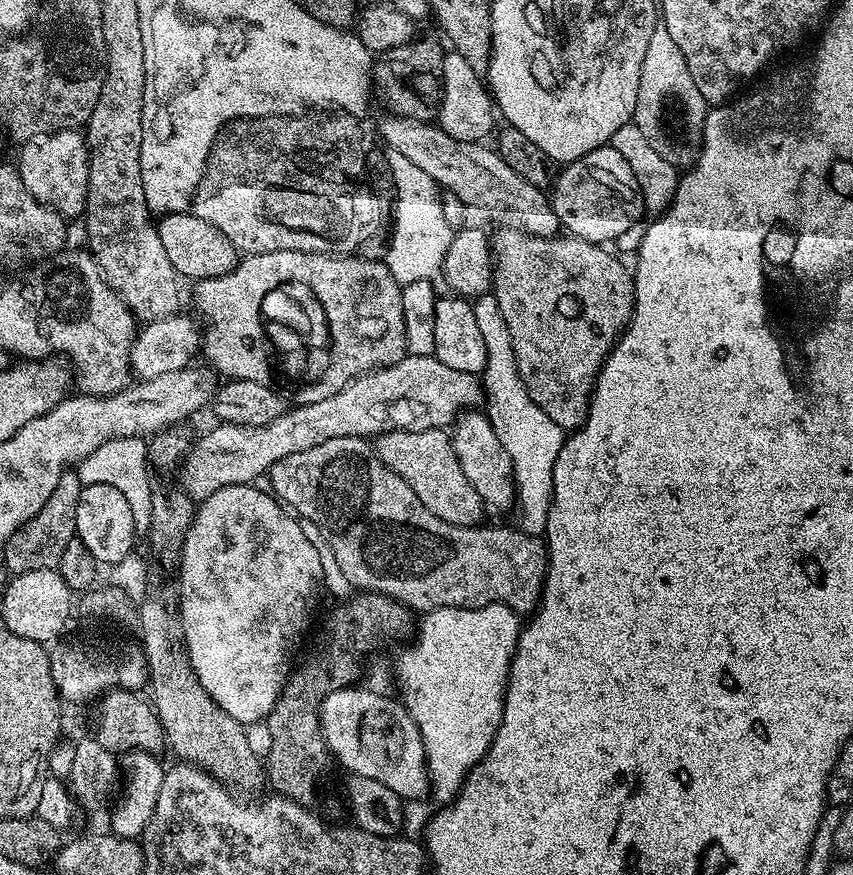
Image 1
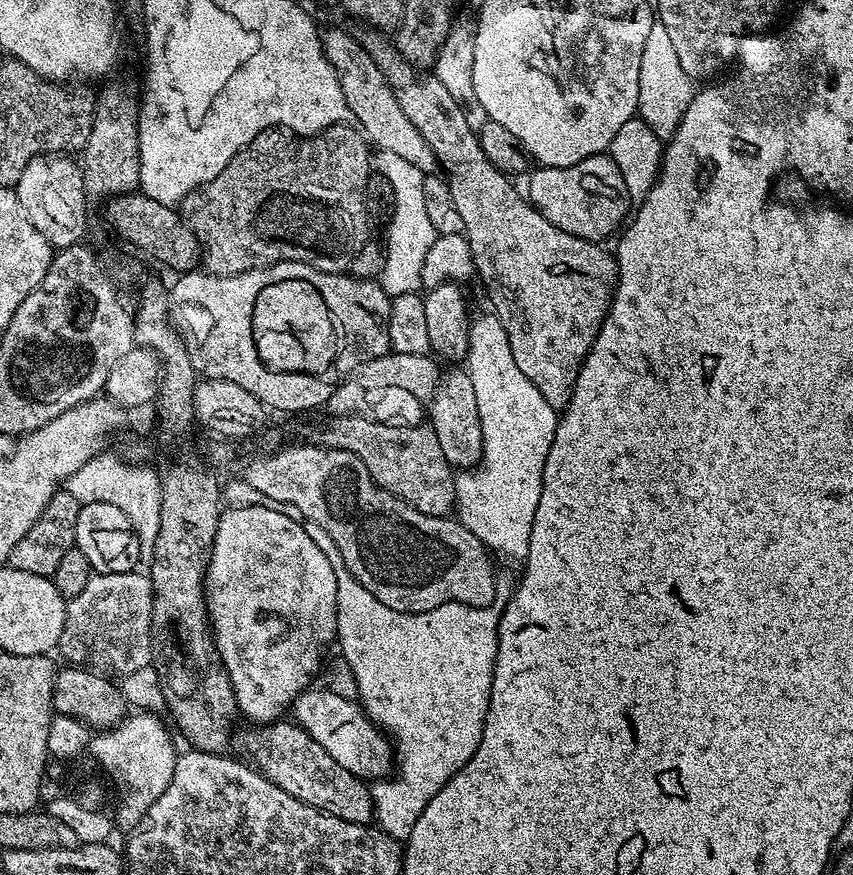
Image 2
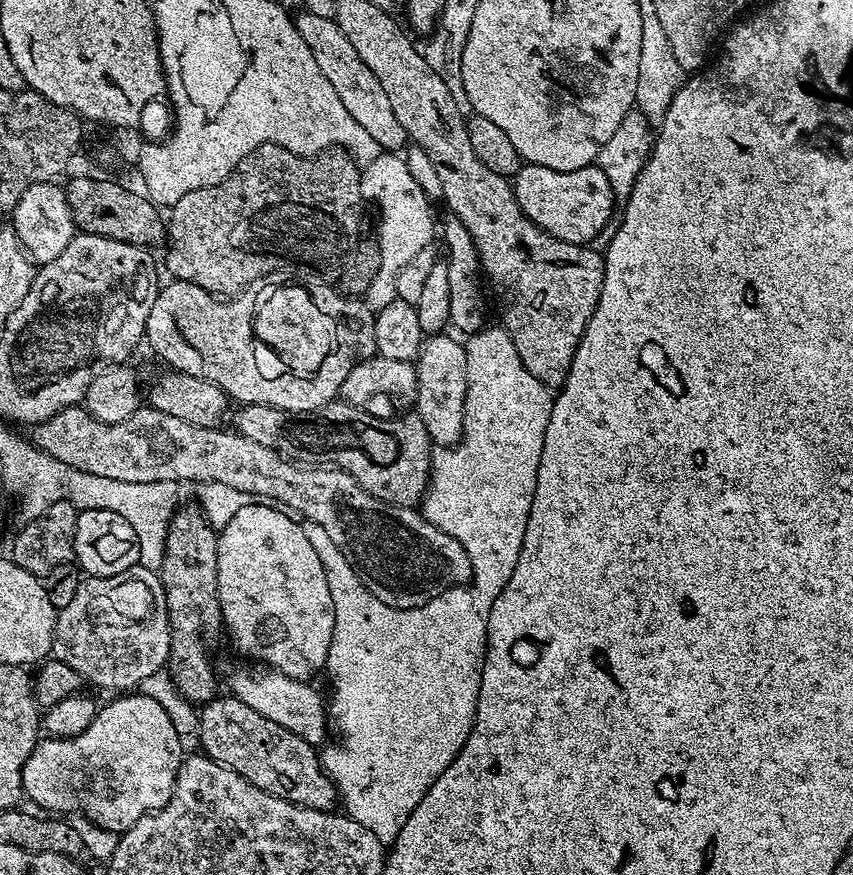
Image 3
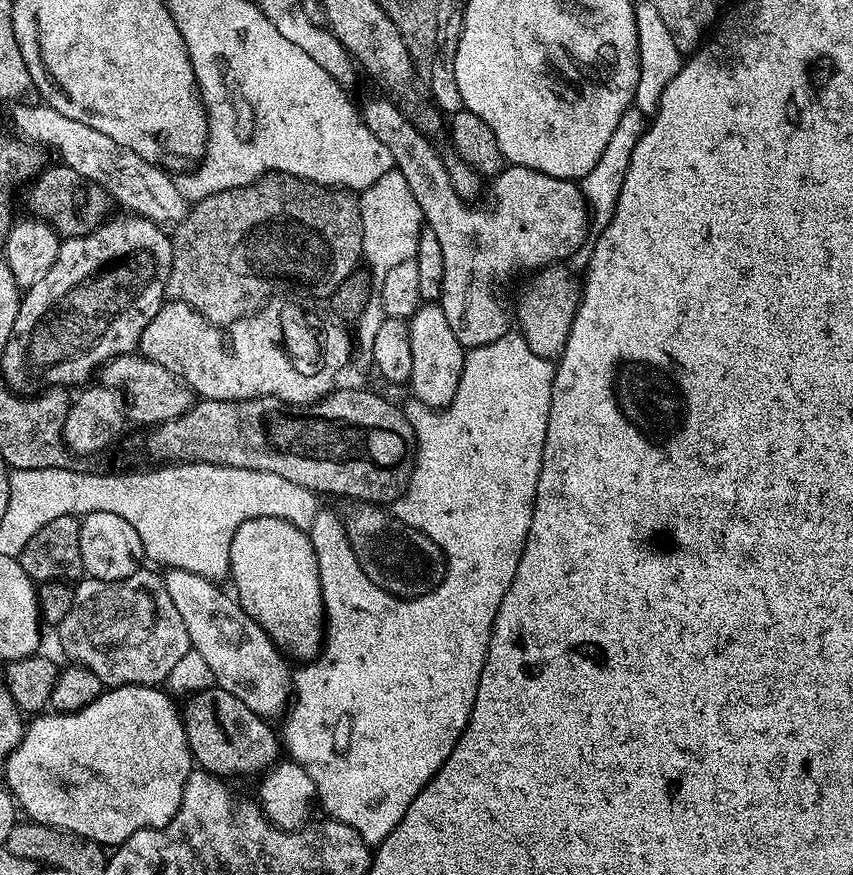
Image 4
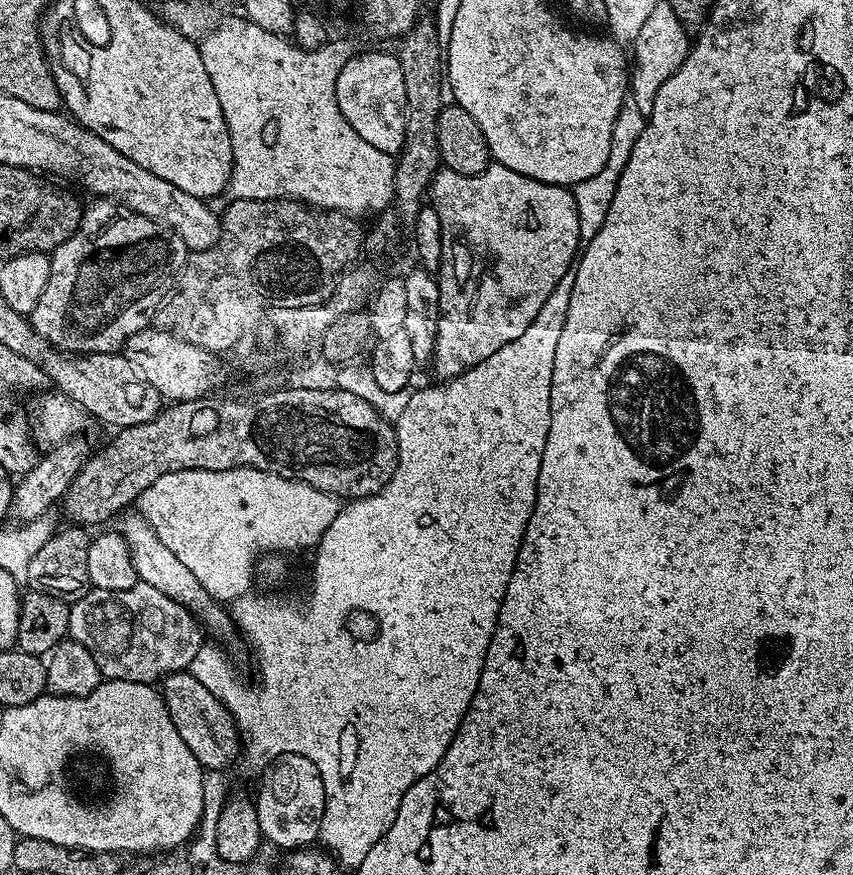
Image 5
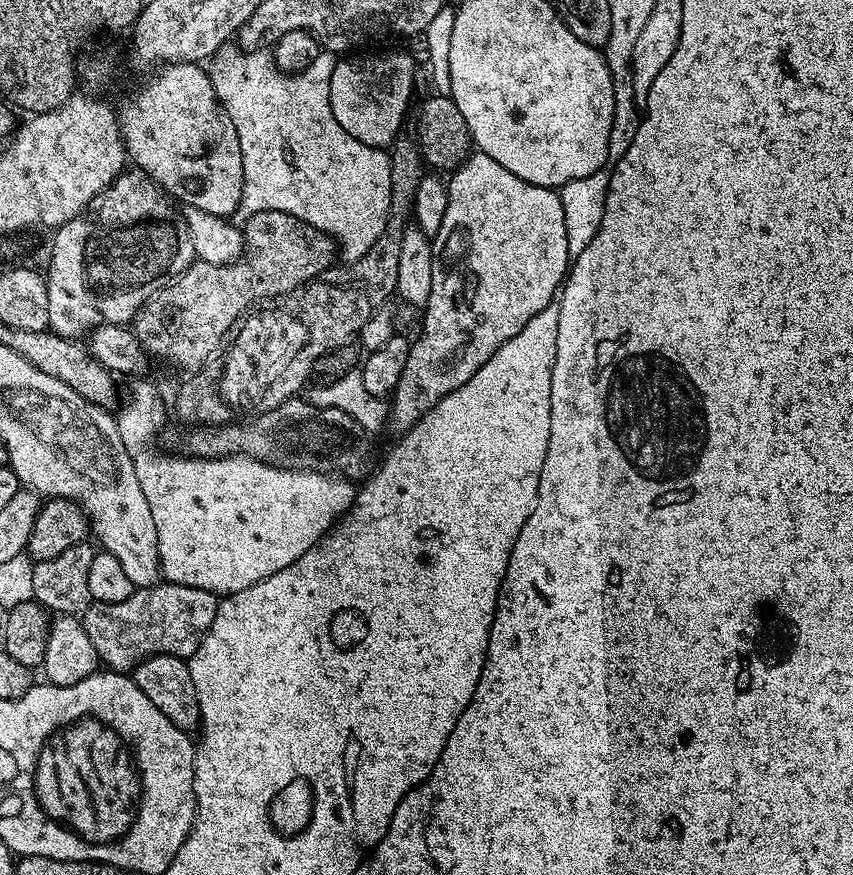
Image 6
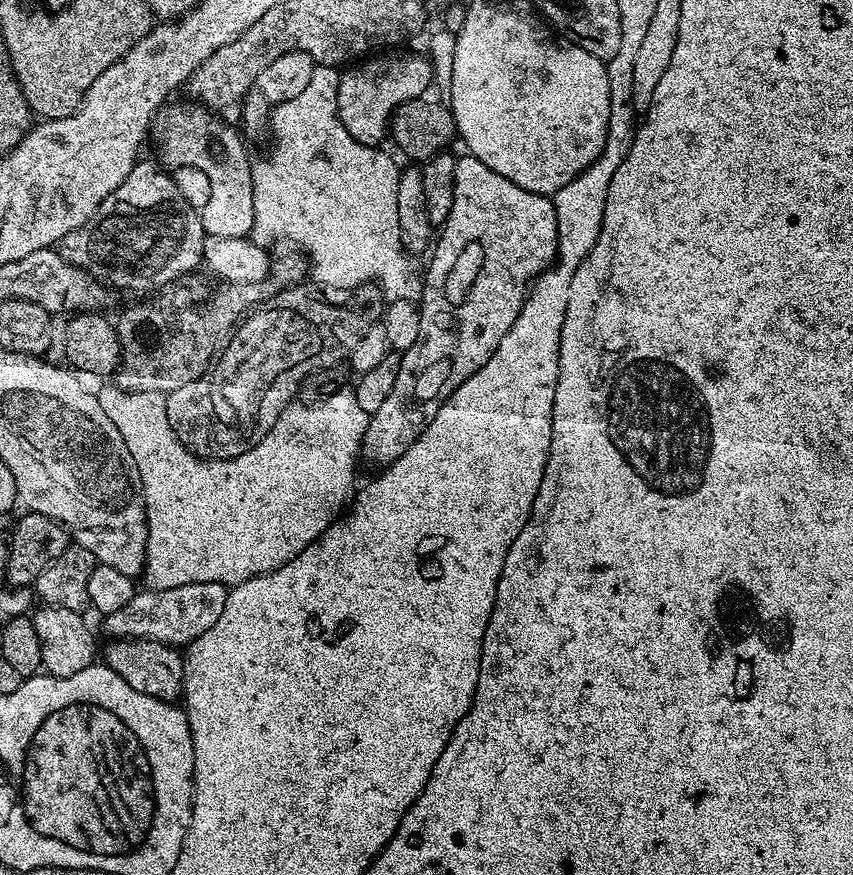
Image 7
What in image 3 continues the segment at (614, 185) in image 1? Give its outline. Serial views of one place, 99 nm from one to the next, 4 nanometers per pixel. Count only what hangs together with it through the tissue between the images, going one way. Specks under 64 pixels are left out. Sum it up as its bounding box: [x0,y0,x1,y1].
[514,163,618,245]

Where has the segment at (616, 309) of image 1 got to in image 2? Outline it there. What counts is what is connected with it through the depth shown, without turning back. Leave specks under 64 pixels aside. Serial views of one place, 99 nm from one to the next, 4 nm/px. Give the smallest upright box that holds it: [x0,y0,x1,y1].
[358,30,616,410]

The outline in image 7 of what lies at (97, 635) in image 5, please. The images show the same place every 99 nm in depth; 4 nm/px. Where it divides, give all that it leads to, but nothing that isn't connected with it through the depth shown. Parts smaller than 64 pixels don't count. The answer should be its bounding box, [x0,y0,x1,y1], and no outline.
[102,582,229,646]

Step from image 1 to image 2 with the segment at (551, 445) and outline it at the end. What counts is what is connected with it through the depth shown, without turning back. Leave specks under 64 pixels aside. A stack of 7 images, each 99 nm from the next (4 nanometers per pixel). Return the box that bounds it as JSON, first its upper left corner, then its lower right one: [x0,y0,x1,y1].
[454,314,558,554]

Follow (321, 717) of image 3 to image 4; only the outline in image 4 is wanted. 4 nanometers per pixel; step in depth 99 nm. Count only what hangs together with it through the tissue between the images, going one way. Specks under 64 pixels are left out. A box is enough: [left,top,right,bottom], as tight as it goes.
[162,568,292,717]

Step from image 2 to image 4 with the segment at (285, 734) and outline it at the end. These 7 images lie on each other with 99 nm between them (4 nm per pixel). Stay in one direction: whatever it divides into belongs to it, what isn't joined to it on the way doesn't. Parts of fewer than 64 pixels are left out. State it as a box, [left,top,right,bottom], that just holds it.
[182,686,282,778]

